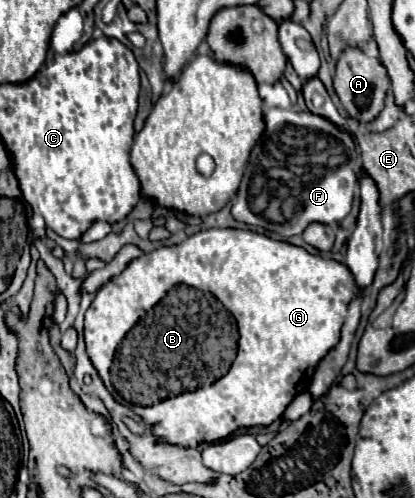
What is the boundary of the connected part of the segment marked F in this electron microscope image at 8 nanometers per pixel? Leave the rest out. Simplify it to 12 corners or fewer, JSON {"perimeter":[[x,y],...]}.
{"perimeter":[[265,110],[233,218],[285,238],[352,208],[361,152]]}

